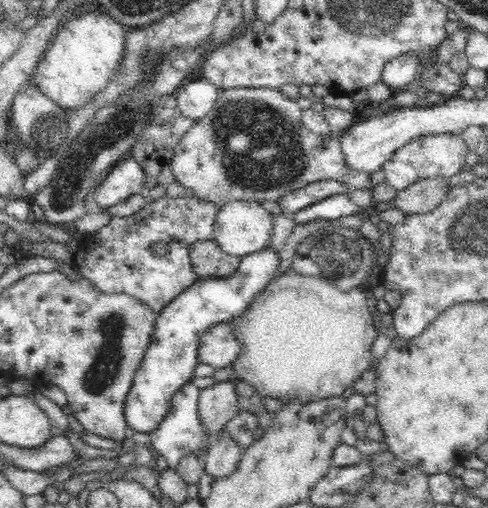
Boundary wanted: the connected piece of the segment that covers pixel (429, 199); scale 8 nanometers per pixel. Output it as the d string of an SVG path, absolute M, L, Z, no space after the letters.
M447 178L423 179L409 188L398 191L389 205L405 215L430 213L445 200L449 189L451 188Z

